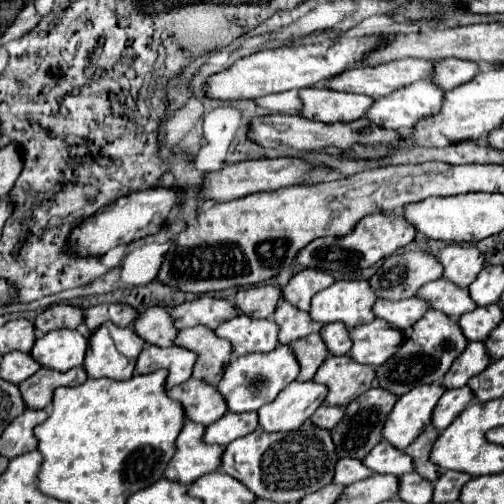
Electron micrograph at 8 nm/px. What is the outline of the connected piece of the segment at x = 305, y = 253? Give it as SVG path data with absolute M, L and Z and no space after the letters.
M370 214L364 216L346 236L324 236L312 240L296 256L296 264L302 268L316 268L324 272L356 272L374 266L378 260L394 254L398 248L414 240L416 230L406 224L400 214Z

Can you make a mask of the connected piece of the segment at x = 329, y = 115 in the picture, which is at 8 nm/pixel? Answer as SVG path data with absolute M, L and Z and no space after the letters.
M326 88L300 90L300 100L302 100L300 116L324 124L334 124L334 122L348 124L360 120L366 108L370 108L370 104L374 102L370 96L334 92Z

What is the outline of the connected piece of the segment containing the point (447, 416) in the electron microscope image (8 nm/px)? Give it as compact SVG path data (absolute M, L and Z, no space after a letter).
M468 386L462 388L454 388L454 390L446 390L444 396L440 398L440 402L434 408L432 414L432 426L438 430L444 430L452 424L452 420L474 400L474 394L470 392Z

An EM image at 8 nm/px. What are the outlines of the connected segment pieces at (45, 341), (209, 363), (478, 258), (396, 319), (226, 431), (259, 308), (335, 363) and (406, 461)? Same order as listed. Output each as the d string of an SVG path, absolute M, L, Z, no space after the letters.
M62 328L38 338L30 354L42 366L50 366L54 370L66 372L70 368L82 366L86 348L88 348L88 340L78 330Z
M194 326L180 330L176 344L198 354L194 366L194 378L204 380L216 386L222 380L222 372L232 360L232 344L224 338L218 338L214 330L206 326Z
M462 244L444 246L438 252L438 258L444 264L444 278L464 288L468 288L476 280L486 260L476 246L462 246Z
M408 298L408 300L376 300L374 304L374 314L378 318L384 318L386 322L394 324L402 332L406 332L410 326L414 326L426 312L428 312L428 302L424 298Z
M226 412L220 420L216 420L206 428L204 440L208 444L226 446L232 440L254 432L256 428L258 428L258 412L244 412L244 414Z
M262 284L240 288L236 294L236 306L254 318L270 318L282 300L282 288L276 284Z
M344 354L344 356L328 356L322 368L318 368L318 376L314 376L314 382L328 386L328 396L324 404L346 406L350 404L350 400L366 392L372 386L374 378L376 378L374 368L358 364L354 362L354 358Z
M382 440L366 458L364 464L372 468L378 474L396 474L402 476L406 472L414 472L414 460L406 456L404 450L390 446L386 440Z

